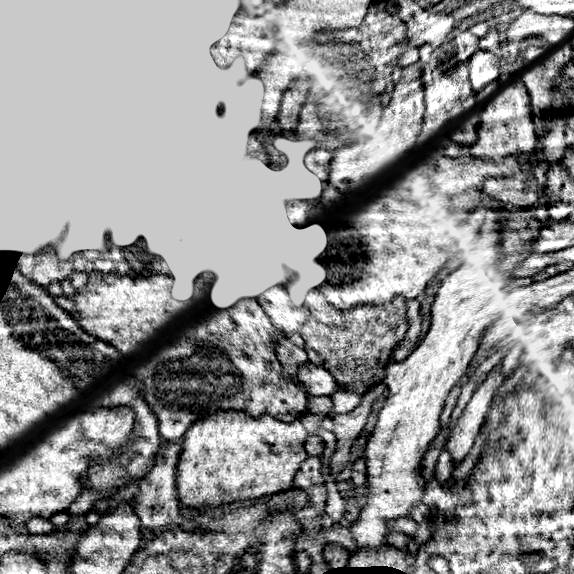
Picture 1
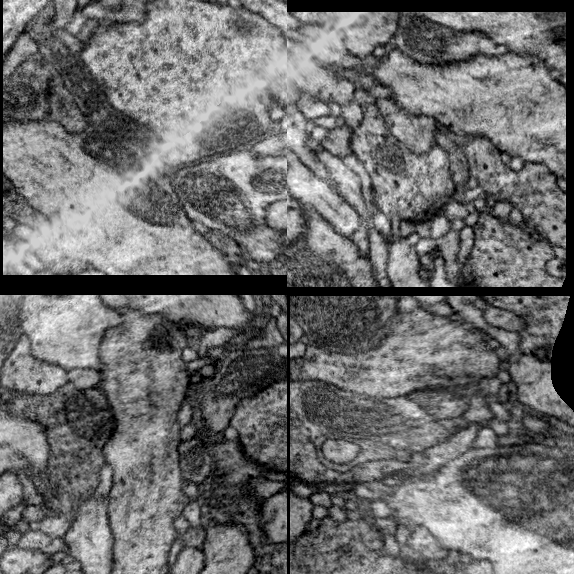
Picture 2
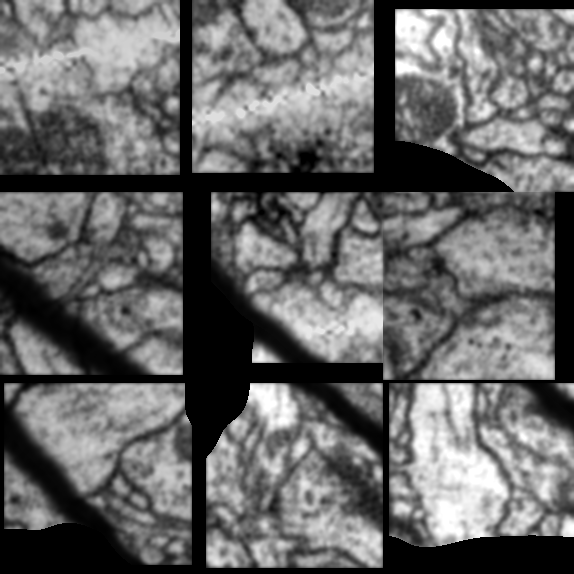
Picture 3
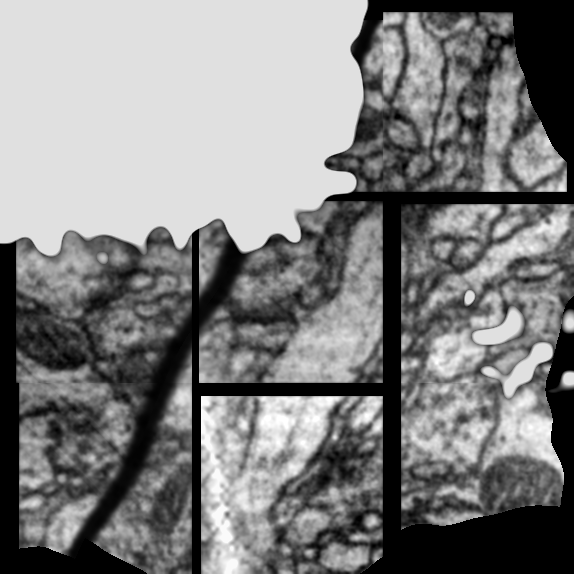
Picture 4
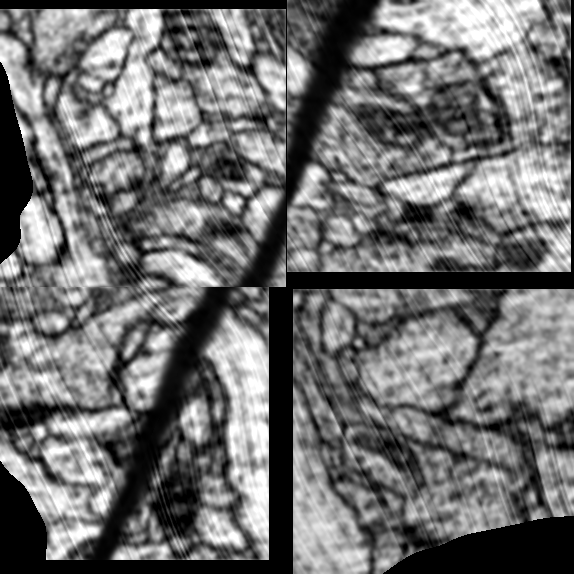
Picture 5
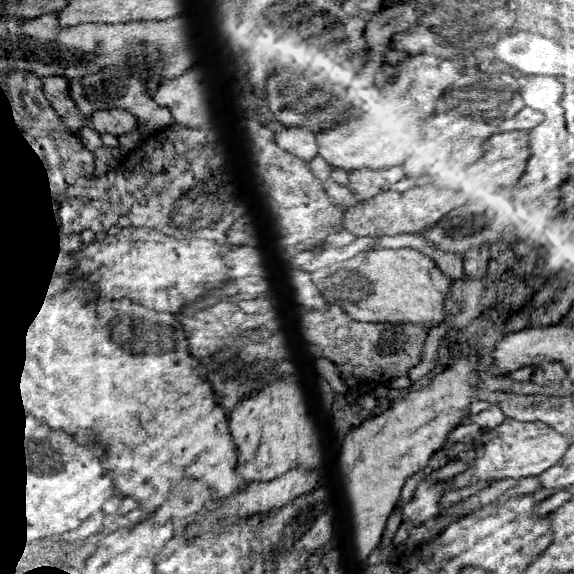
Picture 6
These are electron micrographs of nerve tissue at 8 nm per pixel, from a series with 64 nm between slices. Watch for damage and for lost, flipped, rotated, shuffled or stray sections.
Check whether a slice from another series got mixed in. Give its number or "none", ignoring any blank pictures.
2

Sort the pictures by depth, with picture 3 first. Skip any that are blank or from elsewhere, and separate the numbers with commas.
3, 5, 6, 4, 1

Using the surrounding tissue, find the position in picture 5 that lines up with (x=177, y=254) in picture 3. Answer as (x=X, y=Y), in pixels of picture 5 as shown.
(x=398, y=214)

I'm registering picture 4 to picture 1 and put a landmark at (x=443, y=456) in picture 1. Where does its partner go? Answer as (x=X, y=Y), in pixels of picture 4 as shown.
(x=344, y=417)

